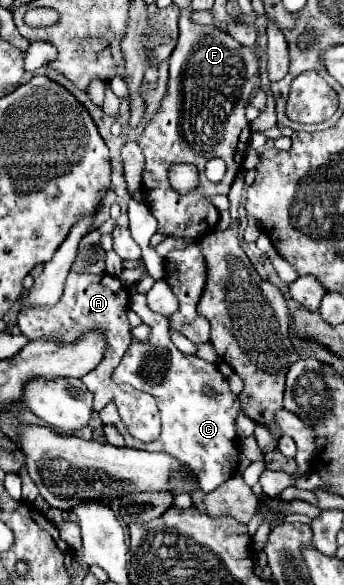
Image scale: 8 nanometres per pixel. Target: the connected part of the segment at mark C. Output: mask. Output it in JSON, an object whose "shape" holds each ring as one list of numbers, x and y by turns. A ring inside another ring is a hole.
{"shape":[[143,293,131,299,131,309,143,319,143,323,151,327,151,339,147,343,133,343,127,349,119,367,113,371,113,381,129,383,139,391,151,393,157,399,161,411,163,431,161,437,153,443,133,439,119,417,115,403,109,403,103,411,99,411,99,417,105,425,115,425,119,429,119,433,125,437,127,447,161,451,181,461,185,467,191,467,191,471,195,471,195,475,199,477,199,487,205,493,211,493,237,471,239,437,235,433,235,417,239,411,239,399,229,391,227,379,219,373,217,365,207,363,197,355,185,355,171,343,169,319,151,311],[209,383,217,391,215,397,207,397,203,393,203,387]]}

